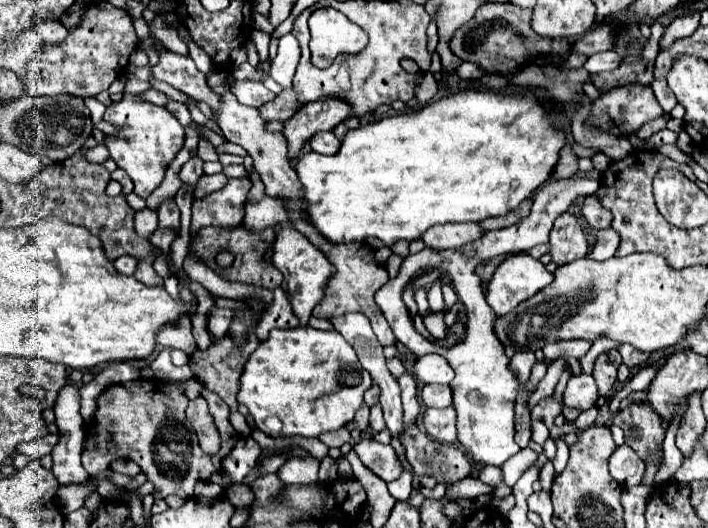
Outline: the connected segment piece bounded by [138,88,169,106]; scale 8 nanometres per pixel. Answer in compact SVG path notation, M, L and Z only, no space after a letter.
M153 88L141 93L141 94L138 94L138 96L143 100L149 101L158 106L165 106L167 101L169 100L169 98L165 94L163 94Z

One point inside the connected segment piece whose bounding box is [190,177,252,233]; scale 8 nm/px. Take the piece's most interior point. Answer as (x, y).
(224, 208)

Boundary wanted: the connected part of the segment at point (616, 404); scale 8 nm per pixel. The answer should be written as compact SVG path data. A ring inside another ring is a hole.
M650 365L650 367L642 367L624 387L617 391L615 396L609 401L609 412L613 414L620 409L621 401L629 396L633 392L640 391L640 389L646 389L650 385L650 381L654 379L656 371L660 369L660 365Z

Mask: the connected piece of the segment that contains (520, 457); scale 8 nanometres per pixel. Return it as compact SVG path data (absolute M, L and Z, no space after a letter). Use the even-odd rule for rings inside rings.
M526 447L518 455L514 455L508 463L504 463L504 483L512 487L520 479L524 467L530 467L530 461L534 461L536 457L538 455L530 447Z

